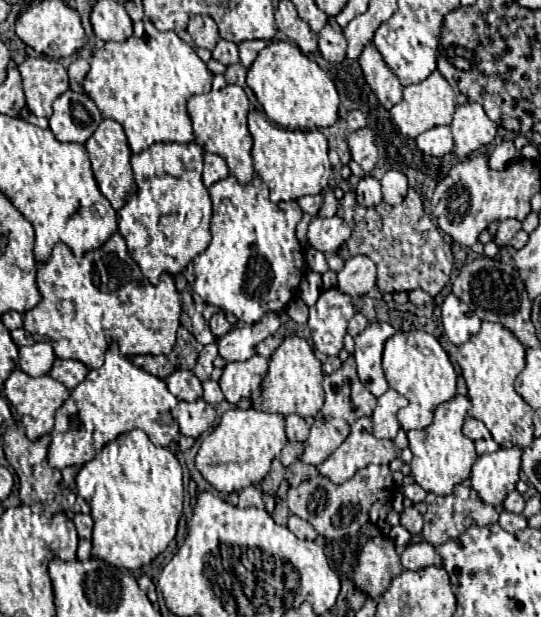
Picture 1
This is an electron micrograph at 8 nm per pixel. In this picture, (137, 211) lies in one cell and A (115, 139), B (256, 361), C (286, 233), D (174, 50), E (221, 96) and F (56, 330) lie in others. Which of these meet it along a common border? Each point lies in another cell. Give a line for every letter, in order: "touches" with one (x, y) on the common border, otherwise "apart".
A: touches (134, 182)
B: apart
C: touches (209, 227)
D: touches (162, 141)
E: touches (200, 146)
F: touches (138, 263)

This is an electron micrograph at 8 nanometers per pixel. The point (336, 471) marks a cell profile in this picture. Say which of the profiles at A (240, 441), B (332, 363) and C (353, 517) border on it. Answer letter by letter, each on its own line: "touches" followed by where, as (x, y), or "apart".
A: apart
B: apart
C: touches (354, 473)

